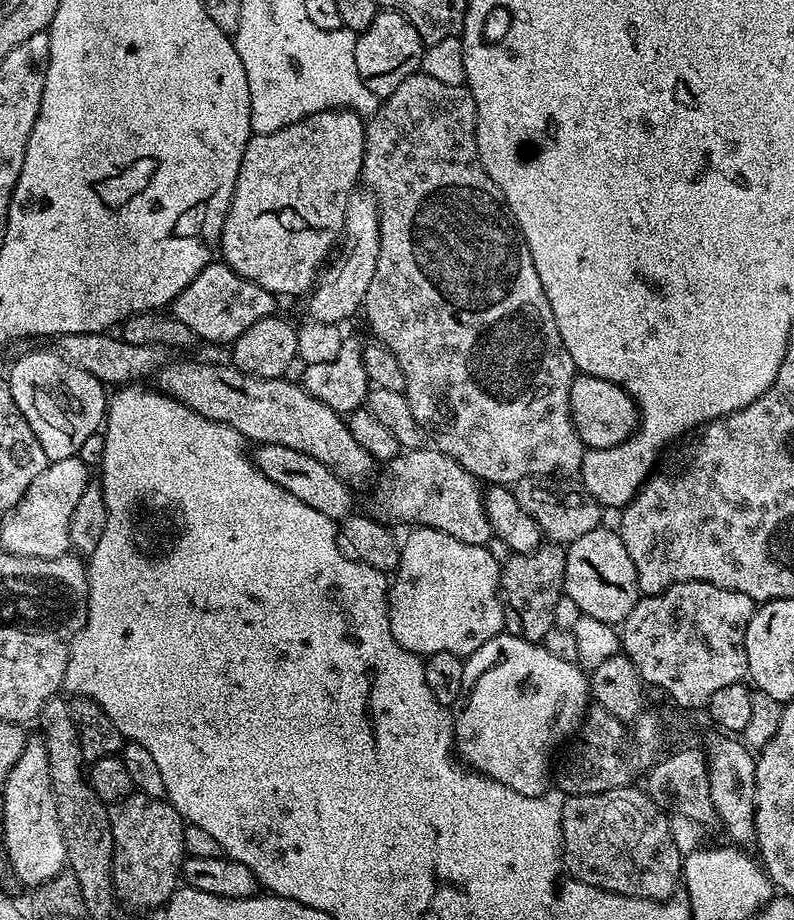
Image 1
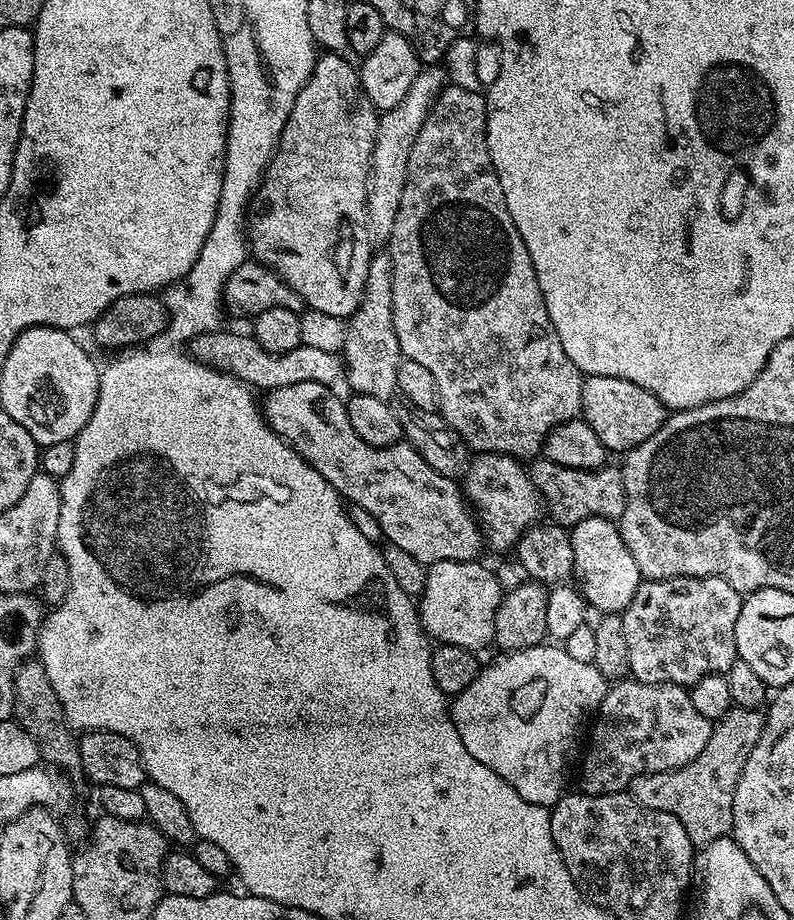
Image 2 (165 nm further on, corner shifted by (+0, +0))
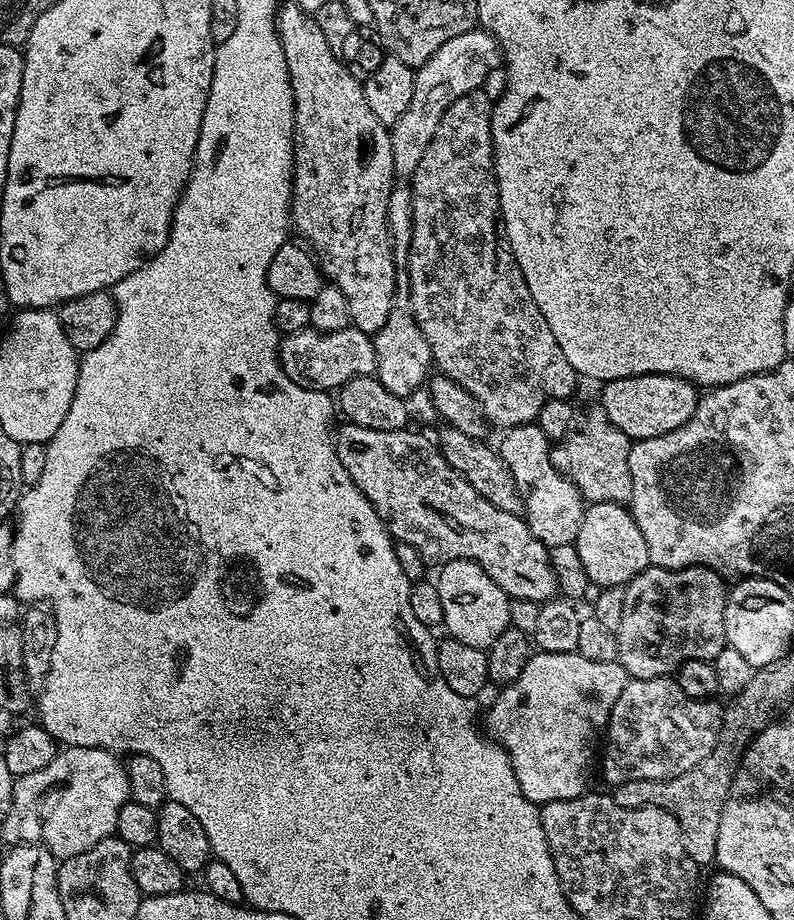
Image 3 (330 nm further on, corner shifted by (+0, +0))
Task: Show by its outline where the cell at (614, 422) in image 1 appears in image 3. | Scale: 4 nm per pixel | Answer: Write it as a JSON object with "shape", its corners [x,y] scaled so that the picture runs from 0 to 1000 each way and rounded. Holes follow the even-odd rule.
{"shape":[[[809,407],[767,413],[753,432],[753,438],[763,448],[763,454],[783,467],[792,478],[812,478],[844,467],[854,467],[874,450],[879,434],[878,418],[844,407]]]}

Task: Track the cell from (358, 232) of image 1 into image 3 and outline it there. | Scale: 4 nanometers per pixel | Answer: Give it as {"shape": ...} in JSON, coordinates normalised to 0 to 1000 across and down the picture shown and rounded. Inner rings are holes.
{"shape":[[[598,30],[559,46],[531,73],[523,75],[521,103],[516,107],[516,115],[511,115],[506,128],[501,128],[501,133],[492,136],[491,139],[496,185],[500,192],[516,193],[523,189],[526,185],[526,176],[531,176],[531,167],[537,167],[537,159],[542,159],[542,150],[547,150],[547,141],[552,141],[552,137],[557,134],[557,124],[562,124],[562,120],[572,111],[577,111],[577,107],[593,100],[606,99],[613,82],[623,74],[631,73],[632,64],[634,57],[631,57],[623,39],[611,32]]]}

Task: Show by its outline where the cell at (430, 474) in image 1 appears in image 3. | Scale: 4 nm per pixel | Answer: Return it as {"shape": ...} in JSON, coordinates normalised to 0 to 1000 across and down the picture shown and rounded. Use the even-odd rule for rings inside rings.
{"shape":[[[675,459],[639,466],[631,474],[635,475],[627,482],[627,490],[660,542],[665,575],[670,577],[673,585],[678,585],[691,597],[724,592],[738,548],[730,534],[709,515],[698,511],[693,502],[695,487],[691,476]]]}

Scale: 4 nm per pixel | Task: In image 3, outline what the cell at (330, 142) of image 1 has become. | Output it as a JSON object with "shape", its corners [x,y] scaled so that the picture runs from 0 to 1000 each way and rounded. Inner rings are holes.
{"shape":[[[372,2],[363,4],[354,3],[348,15],[348,36],[355,46],[355,59],[360,59],[360,76],[365,85],[368,95],[368,105],[370,107],[370,172],[368,173],[368,228],[365,232],[365,243],[379,262],[390,266],[390,273],[398,280],[403,295],[431,320],[436,320],[436,328],[441,328],[441,341],[443,352],[451,359],[465,363],[472,363],[481,359],[486,351],[486,346],[491,346],[491,333],[496,328],[496,315],[499,314],[499,290],[496,289],[496,276],[494,275],[494,264],[489,253],[489,242],[486,241],[486,220],[491,215],[496,203],[496,167],[494,166],[494,145],[490,136],[476,133],[471,120],[466,120],[461,112],[458,92],[448,87],[437,68],[429,62],[416,54],[416,46],[411,46],[411,40],[406,37],[394,14],[380,11]]]}

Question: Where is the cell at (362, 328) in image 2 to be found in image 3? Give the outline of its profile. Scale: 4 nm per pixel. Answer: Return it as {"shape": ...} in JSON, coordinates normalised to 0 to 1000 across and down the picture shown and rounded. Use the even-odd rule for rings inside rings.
{"shape":[[[504,198],[495,203],[491,215],[486,220],[486,241],[499,290],[499,314],[496,315],[496,328],[491,333],[491,346],[486,346],[481,359],[476,359],[469,365],[469,375],[474,386],[472,410],[481,415],[481,420],[486,420],[486,424],[491,424],[491,428],[501,428],[513,433],[535,421],[547,400],[542,372],[537,372],[537,363],[531,363],[521,346],[521,337],[516,328],[514,286],[516,285],[516,259],[519,258],[519,205],[513,199]]]}

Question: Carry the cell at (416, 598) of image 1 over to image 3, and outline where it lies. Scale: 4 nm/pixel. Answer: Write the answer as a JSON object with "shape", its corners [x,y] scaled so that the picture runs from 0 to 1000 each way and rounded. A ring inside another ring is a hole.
{"shape":[[[569,609],[553,618],[554,627],[548,627],[547,634],[552,641],[552,650],[557,652],[558,682],[564,683],[563,690],[577,698],[587,698],[587,702],[602,702],[616,705],[623,695],[644,679],[642,650],[625,636],[622,628],[607,620],[596,609]]]}

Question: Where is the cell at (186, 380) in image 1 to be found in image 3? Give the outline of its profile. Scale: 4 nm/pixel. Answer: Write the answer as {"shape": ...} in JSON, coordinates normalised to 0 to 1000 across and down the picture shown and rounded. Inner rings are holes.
{"shape":[[[437,459],[429,460],[429,462],[429,465],[424,464],[421,470],[426,502],[431,502],[431,511],[436,511],[436,515],[441,515],[446,528],[451,528],[451,533],[456,533],[460,541],[469,547],[471,554],[476,559],[476,563],[482,567],[485,574],[487,574],[489,580],[494,584],[495,588],[510,591],[511,593],[521,593],[521,598],[526,598],[526,602],[540,614],[549,613],[548,615],[558,615],[569,609],[596,609],[598,613],[607,615],[607,620],[612,620],[612,624],[617,624],[617,628],[622,628],[625,636],[646,652],[656,654],[666,652],[670,659],[679,659],[686,652],[694,652],[702,647],[702,630],[698,620],[694,617],[691,596],[678,585],[673,585],[673,580],[665,575],[664,564],[659,560],[649,561],[641,557],[627,554],[627,550],[622,550],[616,543],[607,541],[607,537],[602,537],[602,533],[597,533],[597,528],[592,528],[592,524],[587,524],[587,520],[582,515],[577,515],[577,511],[572,511],[564,505],[562,498],[545,479],[543,483],[531,471],[519,470],[520,466],[518,464],[503,465],[501,467],[461,467],[461,463],[446,463]]]}

